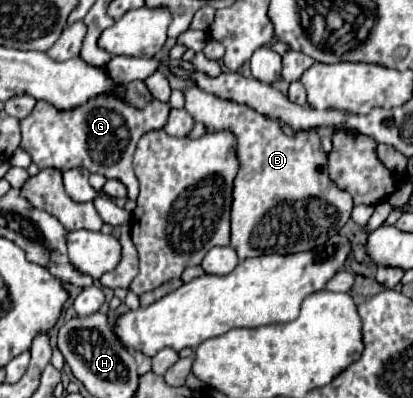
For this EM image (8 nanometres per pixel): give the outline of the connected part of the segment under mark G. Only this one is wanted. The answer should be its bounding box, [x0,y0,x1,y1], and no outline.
[21,93,169,199]

